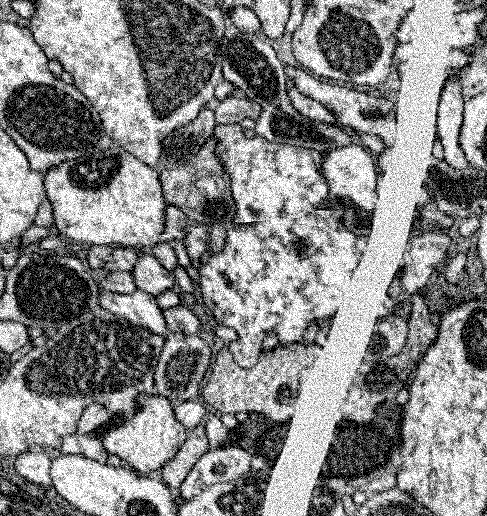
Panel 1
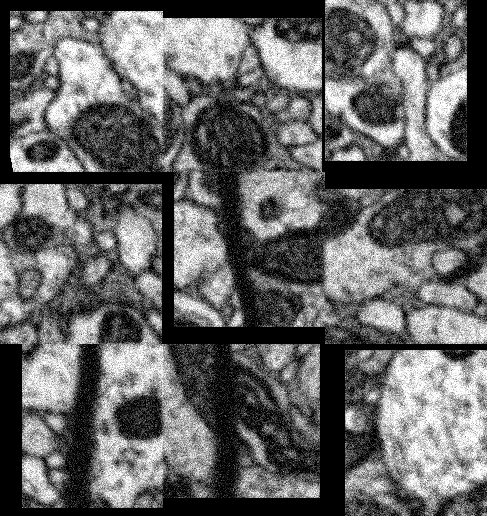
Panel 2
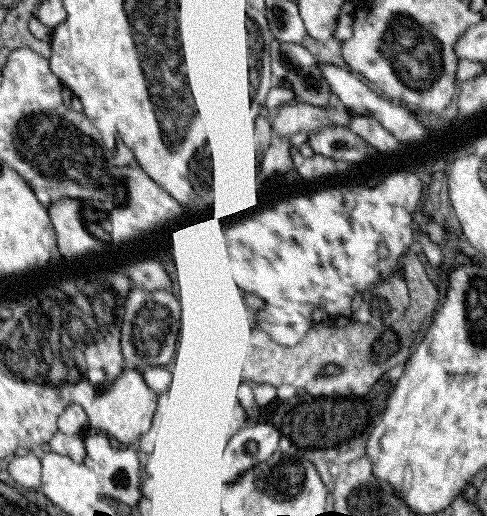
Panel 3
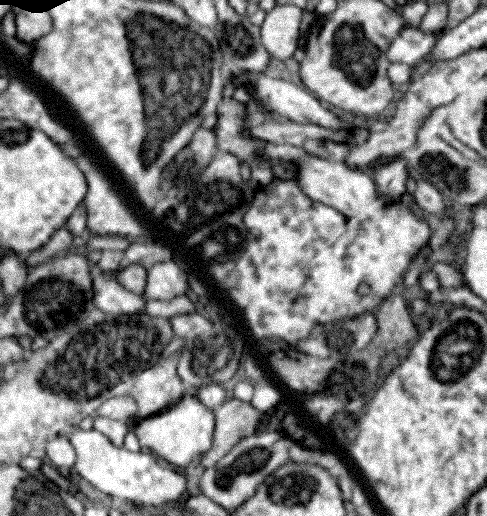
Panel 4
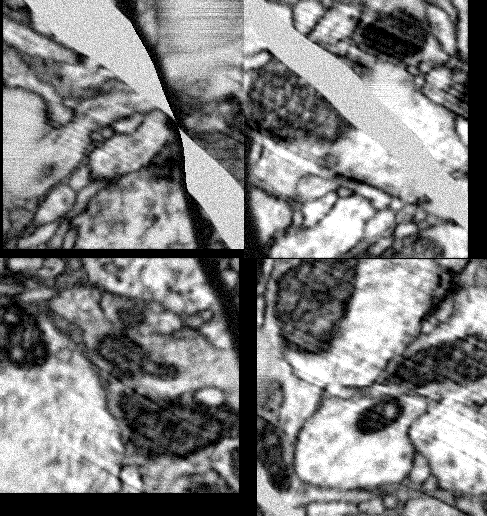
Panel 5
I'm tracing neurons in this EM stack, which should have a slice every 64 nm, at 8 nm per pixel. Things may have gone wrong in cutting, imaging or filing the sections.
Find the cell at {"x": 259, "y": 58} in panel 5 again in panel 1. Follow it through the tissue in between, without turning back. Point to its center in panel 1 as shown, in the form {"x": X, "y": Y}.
{"x": 170, "y": 300}

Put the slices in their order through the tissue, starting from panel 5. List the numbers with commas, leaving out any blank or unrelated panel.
5, 4, 3, 1, 2

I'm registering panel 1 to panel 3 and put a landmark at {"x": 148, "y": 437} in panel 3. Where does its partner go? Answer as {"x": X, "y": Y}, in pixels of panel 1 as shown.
{"x": 174, "y": 469}

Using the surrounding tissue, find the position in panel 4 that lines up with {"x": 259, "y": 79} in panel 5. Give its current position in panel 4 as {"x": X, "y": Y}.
{"x": 155, "y": 325}

